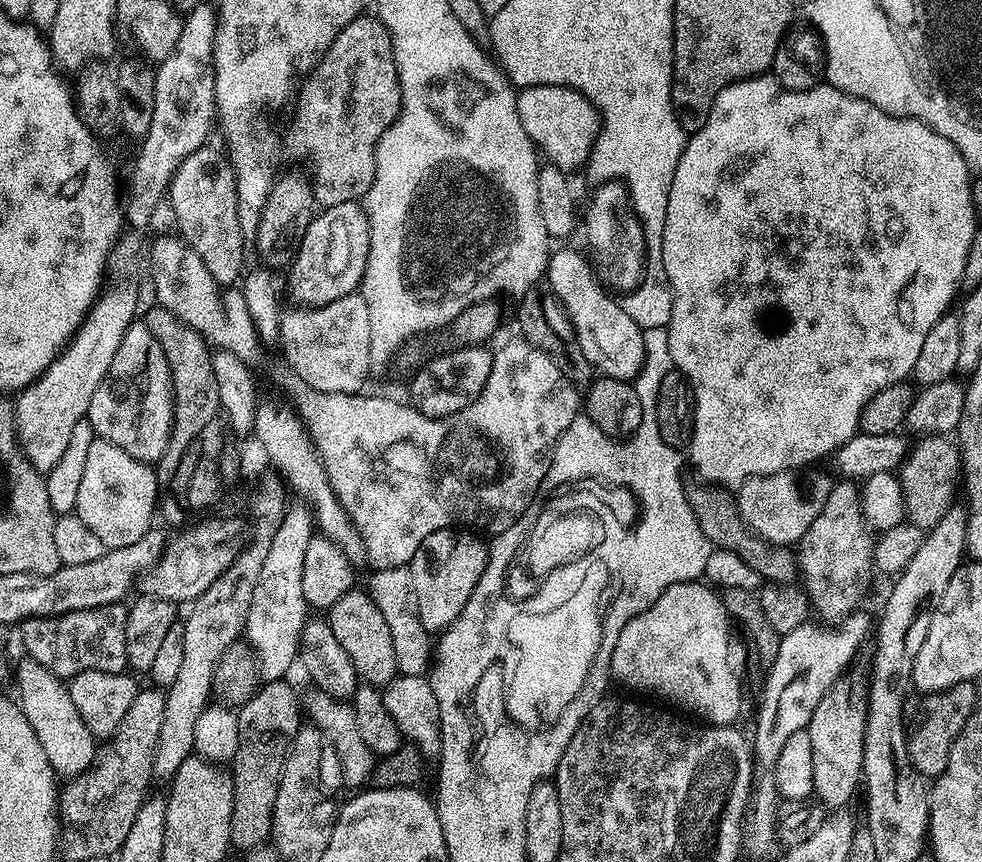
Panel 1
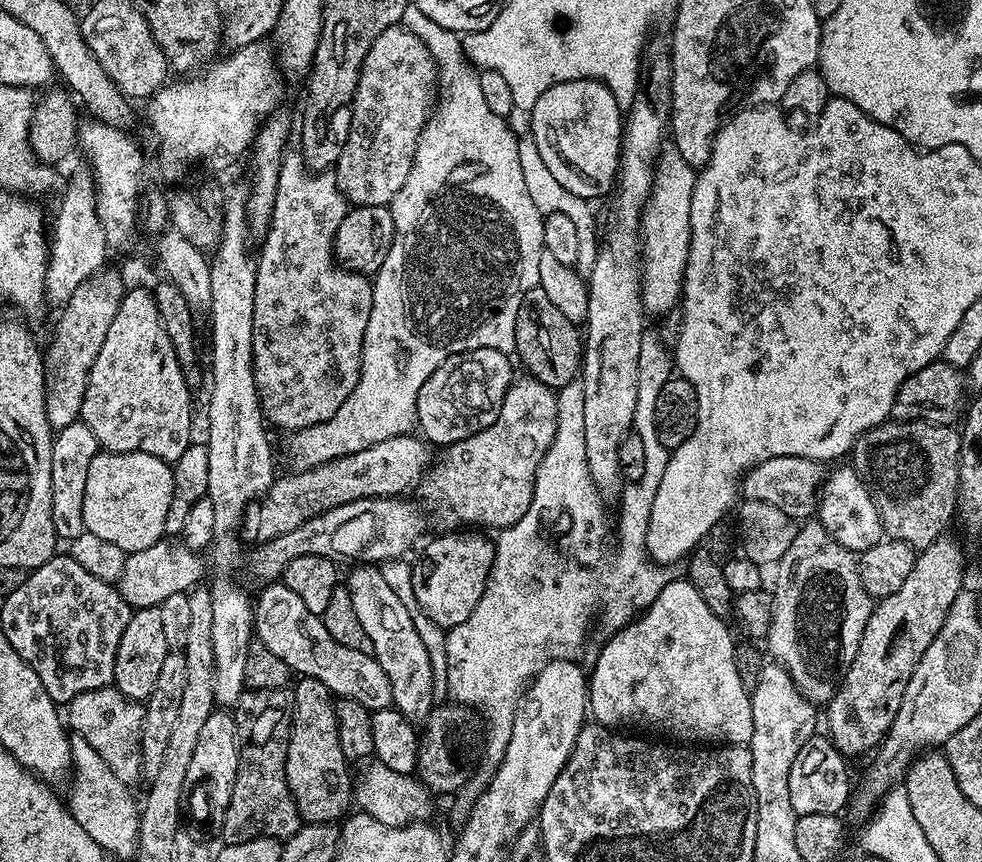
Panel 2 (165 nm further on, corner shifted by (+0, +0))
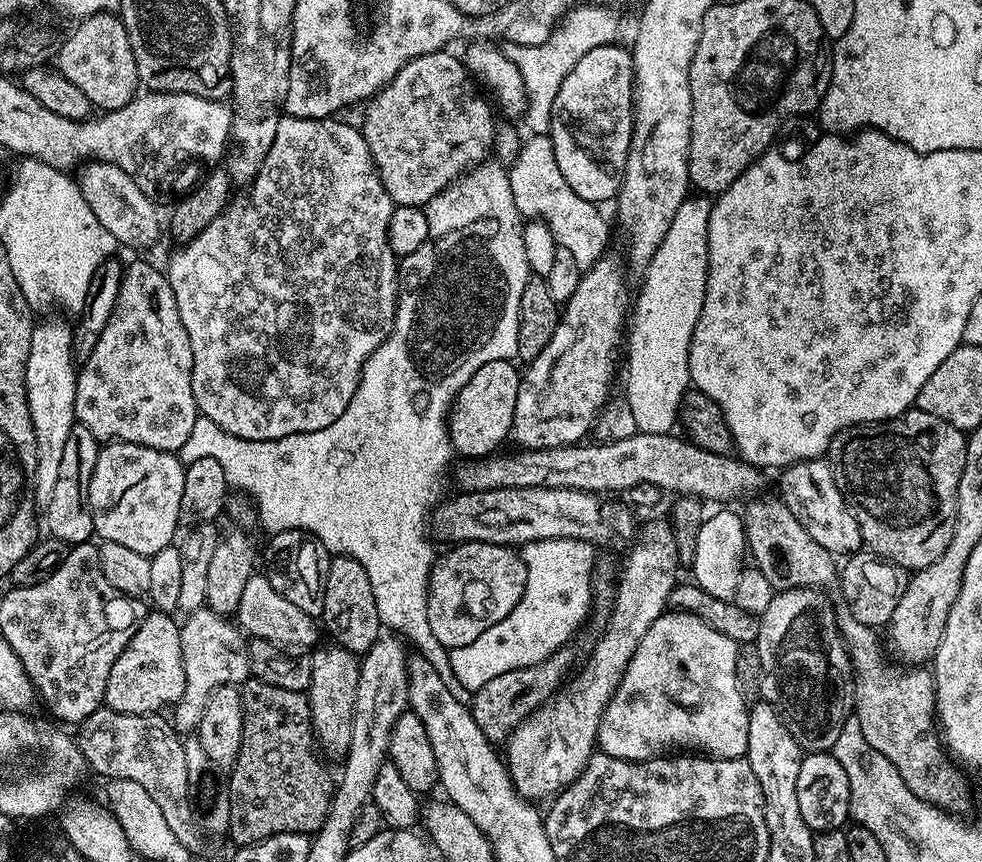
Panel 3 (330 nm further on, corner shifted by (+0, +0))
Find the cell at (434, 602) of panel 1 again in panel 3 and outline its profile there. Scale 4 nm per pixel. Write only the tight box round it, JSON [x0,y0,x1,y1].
[428,542,526,650]

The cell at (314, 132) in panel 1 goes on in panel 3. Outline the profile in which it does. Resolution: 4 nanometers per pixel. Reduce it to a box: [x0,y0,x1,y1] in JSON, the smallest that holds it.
[362,50,495,208]

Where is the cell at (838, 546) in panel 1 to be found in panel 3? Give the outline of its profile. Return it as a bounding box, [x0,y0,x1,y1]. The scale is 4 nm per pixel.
[754,587,854,752]

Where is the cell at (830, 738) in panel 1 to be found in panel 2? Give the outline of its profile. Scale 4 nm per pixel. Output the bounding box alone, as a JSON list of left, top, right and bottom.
[826,535,965,758]

